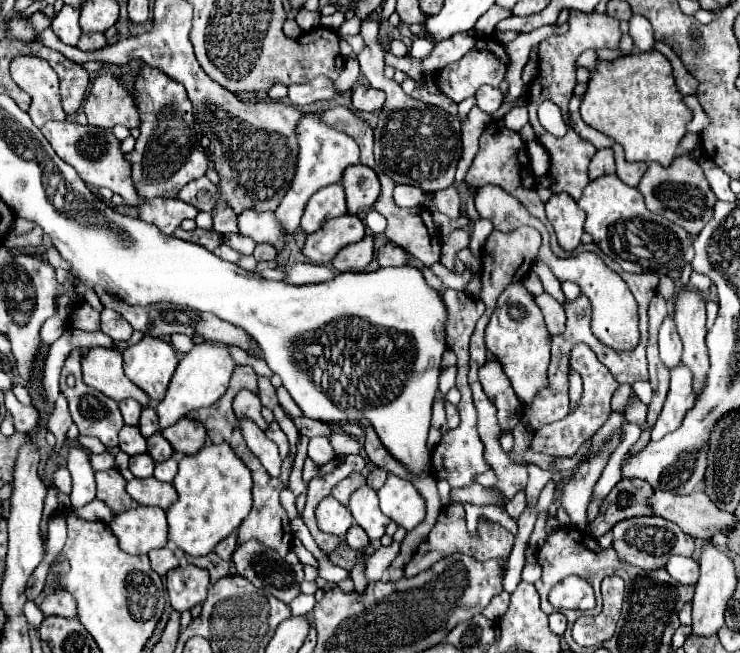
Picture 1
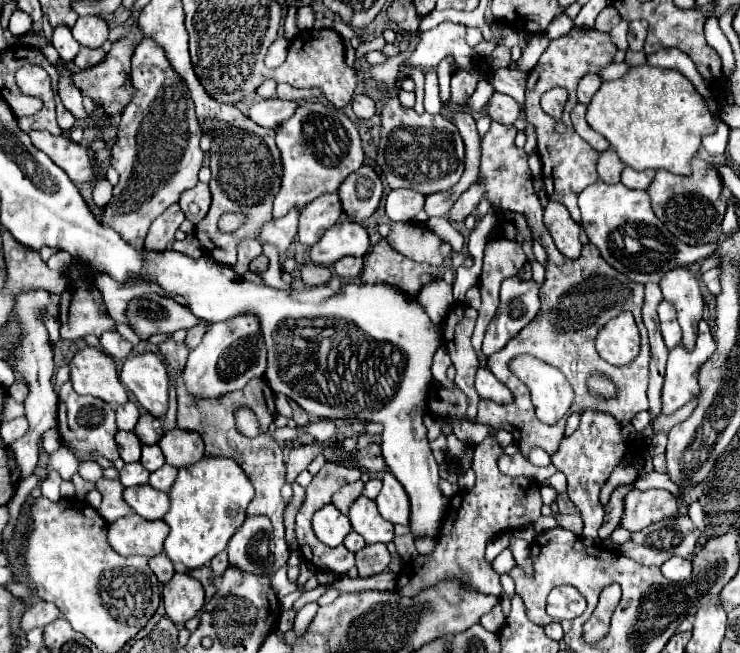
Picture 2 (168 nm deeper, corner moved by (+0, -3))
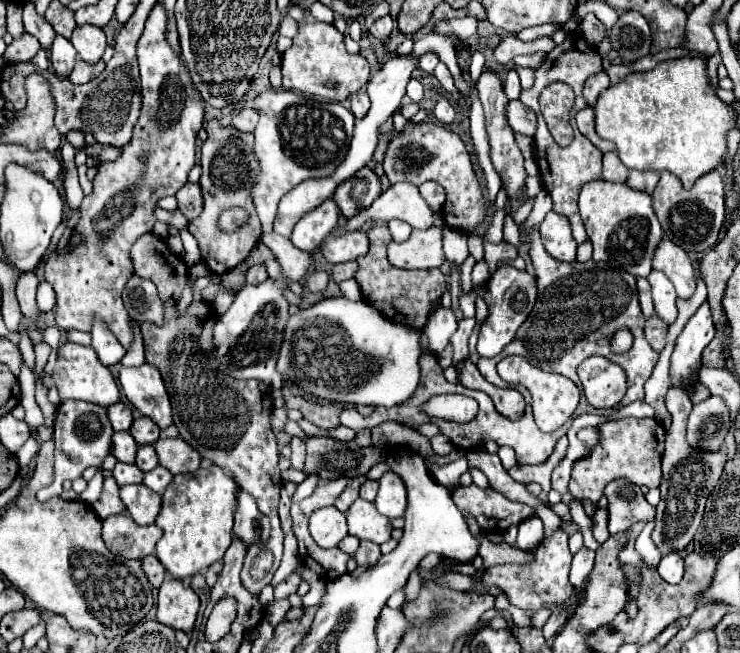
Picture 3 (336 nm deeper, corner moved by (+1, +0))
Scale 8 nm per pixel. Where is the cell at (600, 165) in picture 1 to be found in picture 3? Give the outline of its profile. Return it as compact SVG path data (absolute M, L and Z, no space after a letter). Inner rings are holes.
M605 153L603 155L603 179L605 181L615 181L615 183L623 183L629 175L629 169L625 165L621 165L621 159L617 157L617 153Z

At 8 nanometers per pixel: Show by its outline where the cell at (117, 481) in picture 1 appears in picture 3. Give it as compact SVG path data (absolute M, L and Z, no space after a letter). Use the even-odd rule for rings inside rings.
M113 477L105 479L103 493L101 493L99 501L95 501L91 507L101 519L107 519L109 515L117 515L117 513L125 513L127 511L123 501L119 499L119 485L117 485L117 481L113 481Z

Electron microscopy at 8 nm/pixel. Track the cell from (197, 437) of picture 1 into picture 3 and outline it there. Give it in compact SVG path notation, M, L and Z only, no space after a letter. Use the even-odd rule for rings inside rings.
M167 437L155 443L155 451L159 455L159 463L167 467L173 475L177 473L193 473L199 469L201 455L187 445L181 437Z

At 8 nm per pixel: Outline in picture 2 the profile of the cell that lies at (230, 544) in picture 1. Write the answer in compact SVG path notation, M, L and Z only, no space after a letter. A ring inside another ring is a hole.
M220 552L220 554L210 562L210 568L212 568L212 572L214 572L216 576L222 576L224 570L228 568L228 556L226 556L226 552Z

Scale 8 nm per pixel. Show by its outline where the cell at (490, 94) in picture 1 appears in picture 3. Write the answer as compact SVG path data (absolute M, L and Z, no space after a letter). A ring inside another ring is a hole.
M515 99L507 103L507 123L511 125L513 131L533 137L537 127L537 117L529 107L525 107L519 99Z

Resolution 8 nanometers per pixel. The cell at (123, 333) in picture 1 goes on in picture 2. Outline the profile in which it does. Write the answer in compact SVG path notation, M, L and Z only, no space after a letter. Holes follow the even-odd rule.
M104 332L100 336L100 344L102 344L102 350L116 360L130 356L130 350L132 350L132 344L126 338L122 338L118 332Z

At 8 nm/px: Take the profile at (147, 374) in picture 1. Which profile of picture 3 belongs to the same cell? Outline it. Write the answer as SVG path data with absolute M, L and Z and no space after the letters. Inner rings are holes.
M143 363L139 367L123 367L119 371L119 383L127 399L145 417L151 417L161 429L171 425L171 401L163 377L153 365Z

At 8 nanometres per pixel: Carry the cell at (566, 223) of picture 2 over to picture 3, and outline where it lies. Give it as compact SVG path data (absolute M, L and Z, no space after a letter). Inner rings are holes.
M549 211L541 223L541 239L549 255L559 261L575 261L577 241L573 241L569 221L555 211Z

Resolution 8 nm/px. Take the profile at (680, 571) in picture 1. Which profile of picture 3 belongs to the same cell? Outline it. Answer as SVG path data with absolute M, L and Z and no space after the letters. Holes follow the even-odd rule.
M669 553L669 555L661 557L661 561L657 565L657 571L667 583L679 583L683 573L685 573L683 557L679 553Z

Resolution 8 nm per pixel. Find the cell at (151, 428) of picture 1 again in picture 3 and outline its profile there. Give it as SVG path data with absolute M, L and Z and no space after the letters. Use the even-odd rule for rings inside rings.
M139 417L133 421L129 433L133 435L133 439L139 443L139 445L153 445L159 435L161 435L161 429L157 423L149 421L147 417Z

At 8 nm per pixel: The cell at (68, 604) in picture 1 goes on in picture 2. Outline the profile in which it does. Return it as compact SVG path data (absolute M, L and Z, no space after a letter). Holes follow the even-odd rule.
M38 600L36 604L26 608L26 612L24 612L22 620L20 620L20 628L24 632L28 632L32 628L44 628L46 624L54 622L56 618L60 618L58 608L54 608L54 604L50 604L50 602Z

